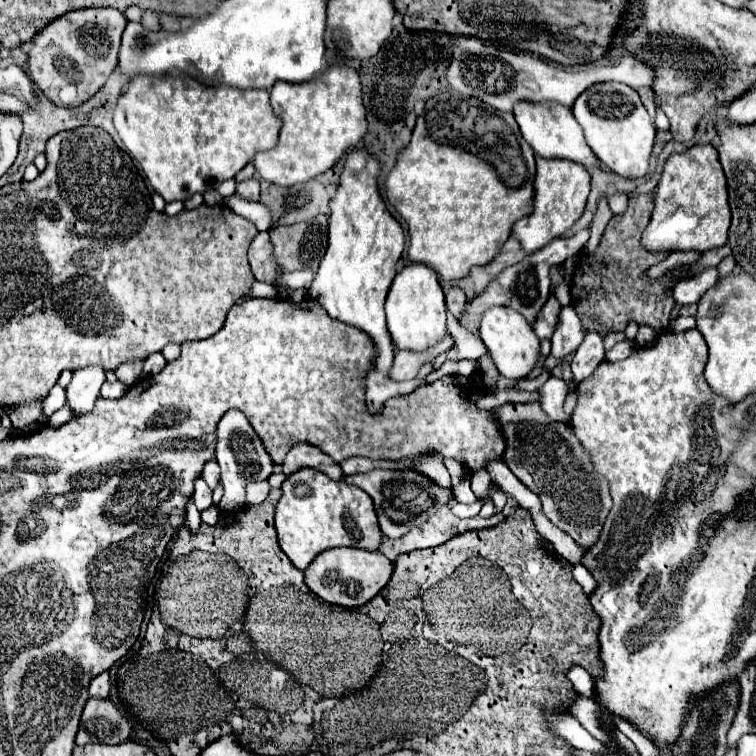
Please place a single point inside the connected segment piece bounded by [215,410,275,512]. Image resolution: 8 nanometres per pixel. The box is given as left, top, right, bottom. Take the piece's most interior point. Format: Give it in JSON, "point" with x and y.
{"point":[240,453]}

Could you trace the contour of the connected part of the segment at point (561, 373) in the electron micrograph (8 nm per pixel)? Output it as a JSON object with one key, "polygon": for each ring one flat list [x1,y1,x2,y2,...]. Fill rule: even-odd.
{"polygon":[[561,362,557,368,553,368,553,372,551,372,553,376,557,376,557,378,563,379,568,384,570,385,569,391,573,392,575,389,572,387,571,383,571,378,572,378,572,373,571,373,571,367,570,367,570,362]]}

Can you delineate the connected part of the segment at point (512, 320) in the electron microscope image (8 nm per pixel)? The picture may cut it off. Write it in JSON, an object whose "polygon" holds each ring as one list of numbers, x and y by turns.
{"polygon":[[507,306,487,308,481,318,479,336,481,336,483,344,487,346,497,370,507,378,515,378,515,380,525,378,539,358,539,340,537,340,533,328,529,328,525,318,519,312,515,312,513,308,507,308]]}

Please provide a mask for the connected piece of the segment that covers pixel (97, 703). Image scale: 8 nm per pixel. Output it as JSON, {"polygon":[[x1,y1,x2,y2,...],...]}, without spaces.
{"polygon":[[89,698,83,714,81,724,77,730,77,744,121,744,129,738,131,724,129,720,117,710,117,706,105,698]]}

